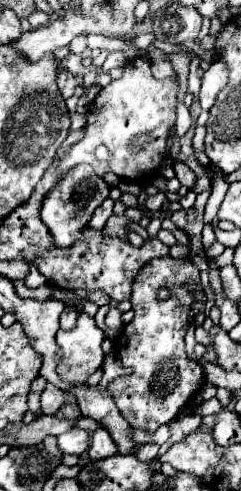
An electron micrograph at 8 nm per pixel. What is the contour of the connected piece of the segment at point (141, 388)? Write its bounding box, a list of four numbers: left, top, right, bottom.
[107,256,203,432]

